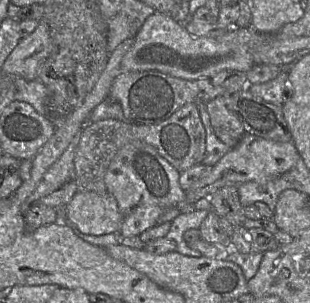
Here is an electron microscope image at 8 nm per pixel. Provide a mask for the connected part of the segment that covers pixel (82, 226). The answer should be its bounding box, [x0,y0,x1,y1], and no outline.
[65,191,123,235]

